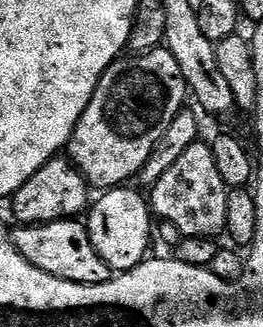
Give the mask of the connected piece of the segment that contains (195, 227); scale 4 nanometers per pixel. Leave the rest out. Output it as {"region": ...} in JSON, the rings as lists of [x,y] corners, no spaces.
{"region":[[[193,142],[188,152],[184,152],[184,156],[180,156],[164,176],[160,176],[158,183],[149,191],[148,202],[159,219],[170,221],[184,236],[214,238],[226,228],[228,187],[216,166],[213,145],[206,143],[205,146],[204,142]]]}

